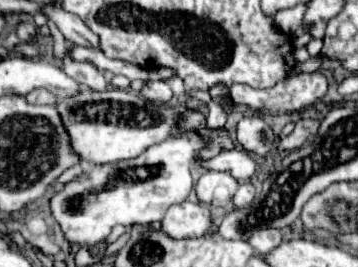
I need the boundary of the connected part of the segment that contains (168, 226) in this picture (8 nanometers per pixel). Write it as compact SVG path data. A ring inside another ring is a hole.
M181 202L167 210L161 230L171 238L199 238L211 228L211 210L203 202Z

